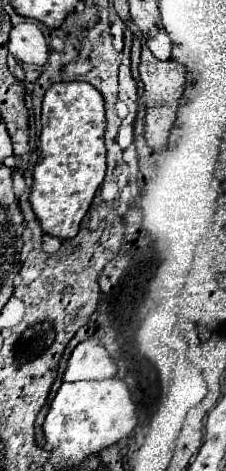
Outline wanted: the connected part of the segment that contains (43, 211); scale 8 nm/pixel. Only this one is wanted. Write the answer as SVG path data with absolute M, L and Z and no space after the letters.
M62 81L50 85L42 101L40 161L32 169L32 189L28 201L46 235L72 239L104 181L104 99L84 81Z

